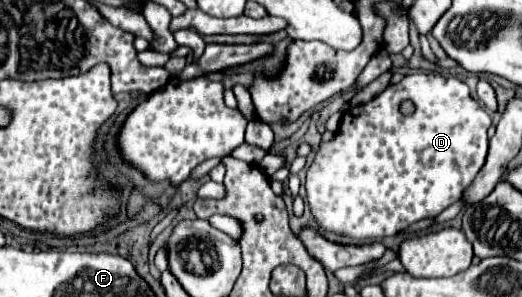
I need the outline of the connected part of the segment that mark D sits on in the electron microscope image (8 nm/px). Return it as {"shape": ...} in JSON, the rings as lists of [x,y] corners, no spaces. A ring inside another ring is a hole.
{"shape":[[[440,73],[406,75],[400,83],[388,85],[372,101],[350,107],[334,137],[320,143],[306,171],[306,201],[316,219],[316,227],[342,237],[380,239],[392,237],[416,221],[440,215],[460,199],[462,191],[482,169],[490,125],[490,115],[472,99],[468,85],[454,75]],[[402,101],[414,103],[412,115],[400,113]]]}

